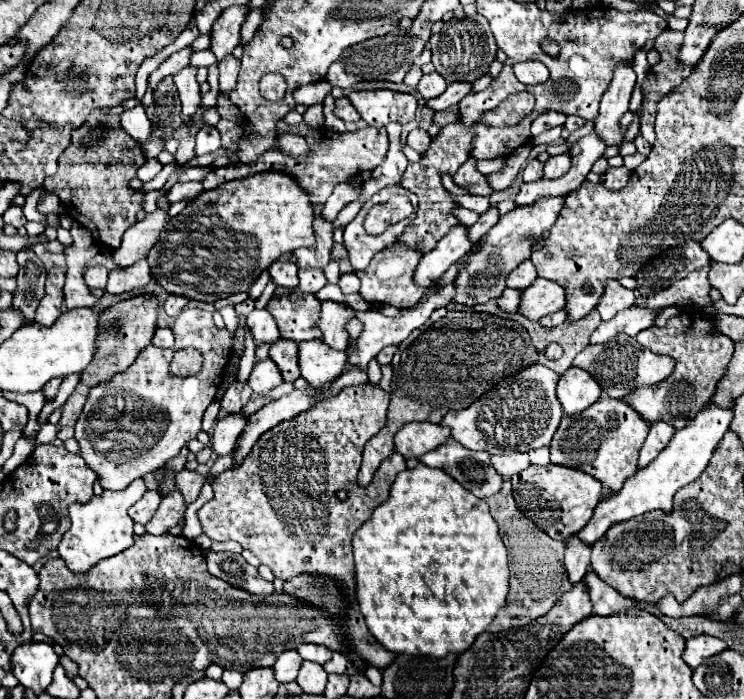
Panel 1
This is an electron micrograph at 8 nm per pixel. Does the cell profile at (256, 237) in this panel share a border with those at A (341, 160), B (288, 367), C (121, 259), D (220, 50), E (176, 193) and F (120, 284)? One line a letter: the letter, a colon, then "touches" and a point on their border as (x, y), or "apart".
A: touches (264, 172)
B: apart
C: touches (158, 238)
D: apart
E: touches (196, 198)
F: touches (149, 267)

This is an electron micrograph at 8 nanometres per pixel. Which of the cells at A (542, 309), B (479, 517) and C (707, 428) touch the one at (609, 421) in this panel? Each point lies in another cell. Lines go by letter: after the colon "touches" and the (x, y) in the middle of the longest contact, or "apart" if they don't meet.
A: apart
B: apart
C: touches (625, 481)

